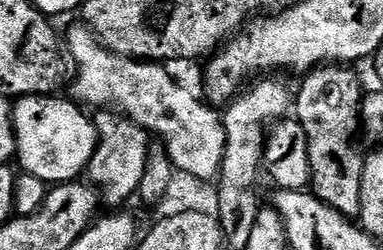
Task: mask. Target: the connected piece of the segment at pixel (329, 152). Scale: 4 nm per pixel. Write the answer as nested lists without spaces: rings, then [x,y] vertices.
[[[323,64],[312,71],[305,73],[301,77],[302,85],[296,88],[296,119],[298,124],[304,130],[304,138],[308,138],[308,162],[310,163],[310,188],[312,194],[320,202],[324,202],[328,206],[332,206],[332,210],[336,210],[341,216],[347,218],[360,217],[360,182],[364,179],[364,152],[358,149],[358,144],[354,139],[360,136],[360,109],[364,99],[364,91],[362,92],[362,80],[354,73],[355,69],[350,66],[341,64]]]

